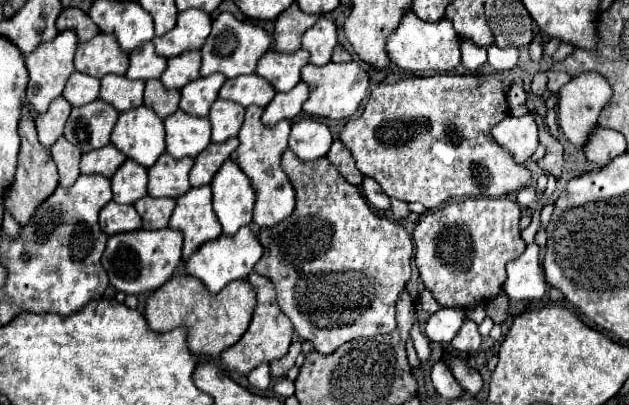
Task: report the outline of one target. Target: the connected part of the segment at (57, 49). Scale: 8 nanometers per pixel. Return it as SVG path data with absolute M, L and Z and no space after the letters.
M64 30L54 40L40 42L40 46L32 54L28 54L24 58L26 60L26 68L30 72L26 100L32 104L32 108L36 112L46 112L50 102L62 94L68 76L74 72L72 58L74 58L74 52L76 52L76 44L78 44L78 40L76 40L74 30Z

